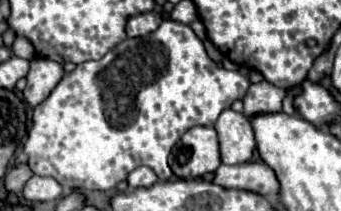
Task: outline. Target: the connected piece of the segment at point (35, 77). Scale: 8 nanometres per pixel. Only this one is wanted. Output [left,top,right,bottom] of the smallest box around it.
[23,57,65,105]

